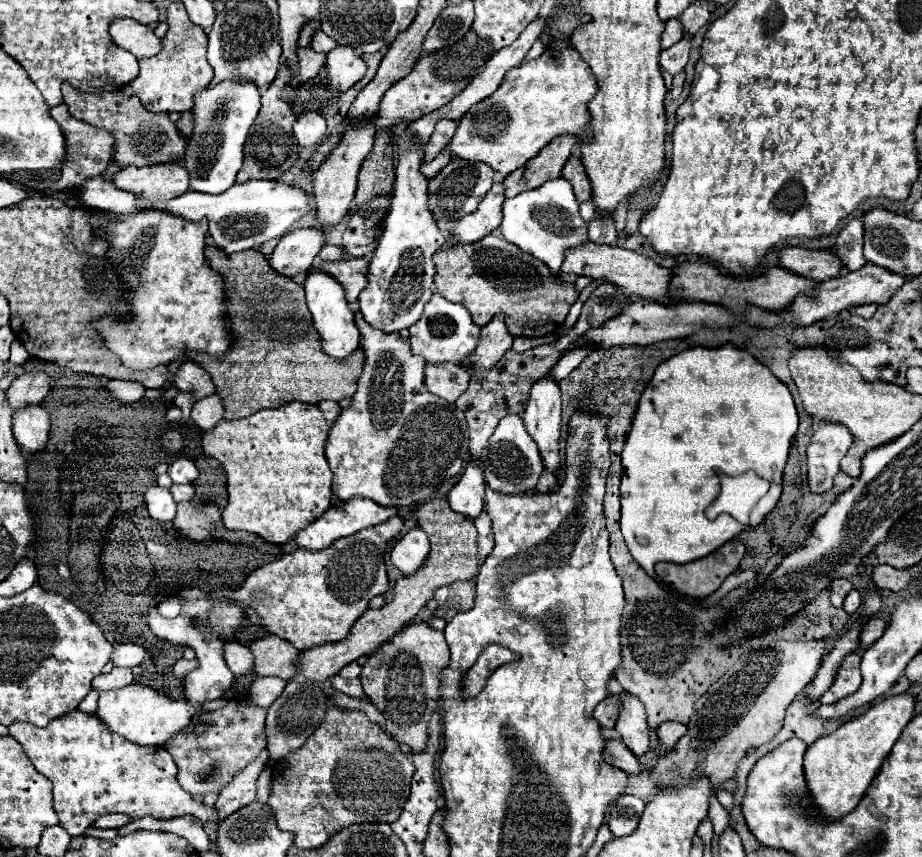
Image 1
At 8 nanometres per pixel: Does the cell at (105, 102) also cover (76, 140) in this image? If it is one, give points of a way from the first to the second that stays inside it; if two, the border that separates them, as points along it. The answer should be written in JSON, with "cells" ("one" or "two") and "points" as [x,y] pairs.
{"cells":"two","points":[[63,102],[68,106],[69,114],[73,118],[86,122],[95,128],[109,131],[113,135],[114,144],[111,162]]}

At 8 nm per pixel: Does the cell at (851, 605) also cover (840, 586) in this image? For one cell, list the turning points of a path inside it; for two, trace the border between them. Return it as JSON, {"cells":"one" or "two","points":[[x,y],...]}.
{"cells":"two","points":[[843,607],[843,602],[845,601],[847,594],[849,594],[849,592],[854,588]]}

